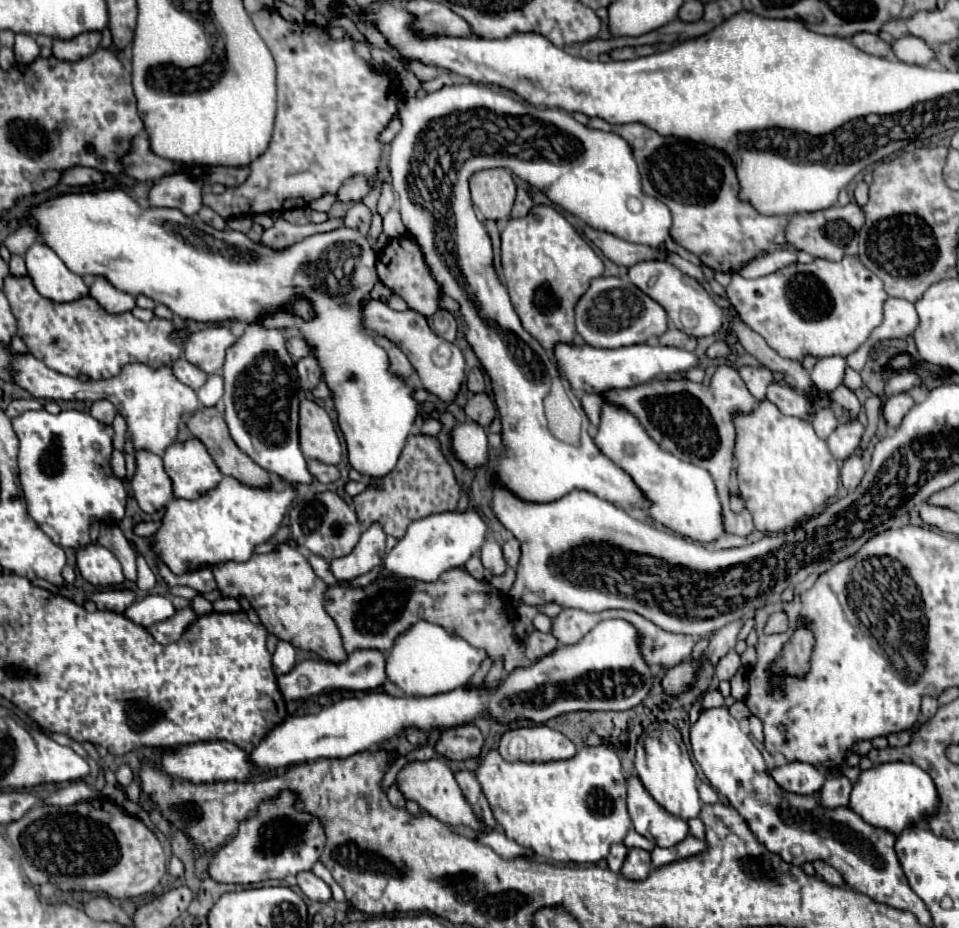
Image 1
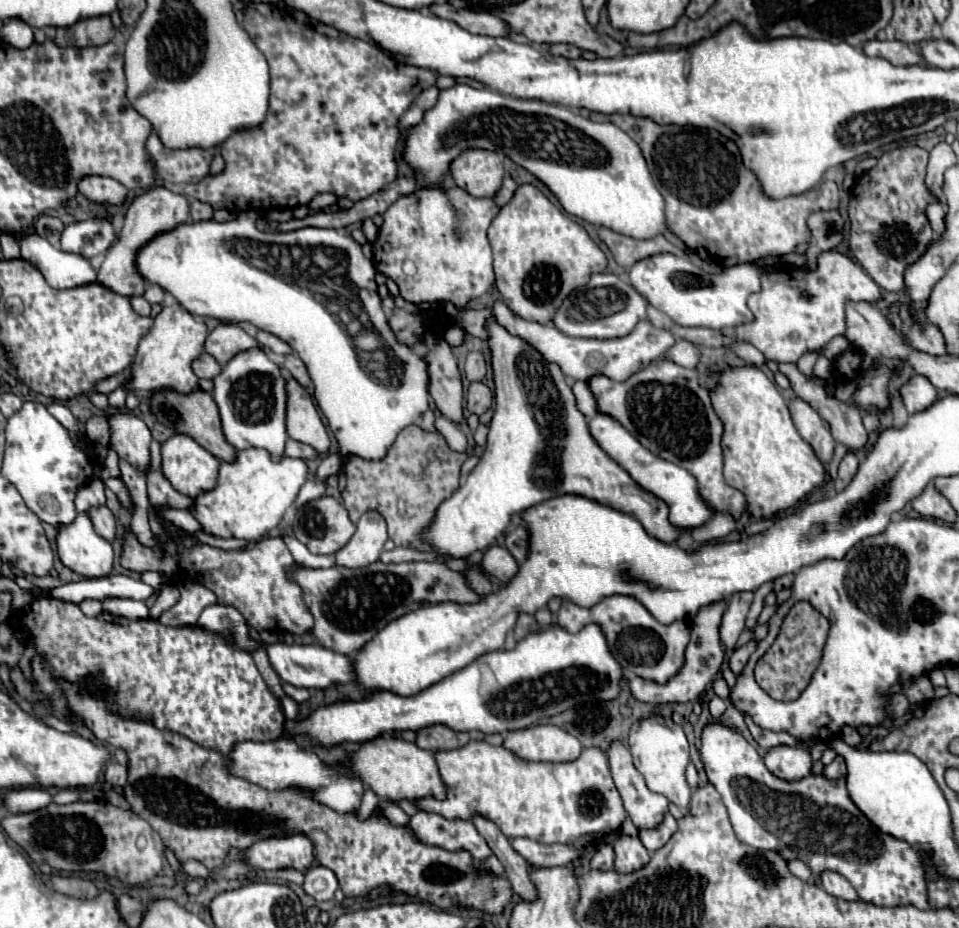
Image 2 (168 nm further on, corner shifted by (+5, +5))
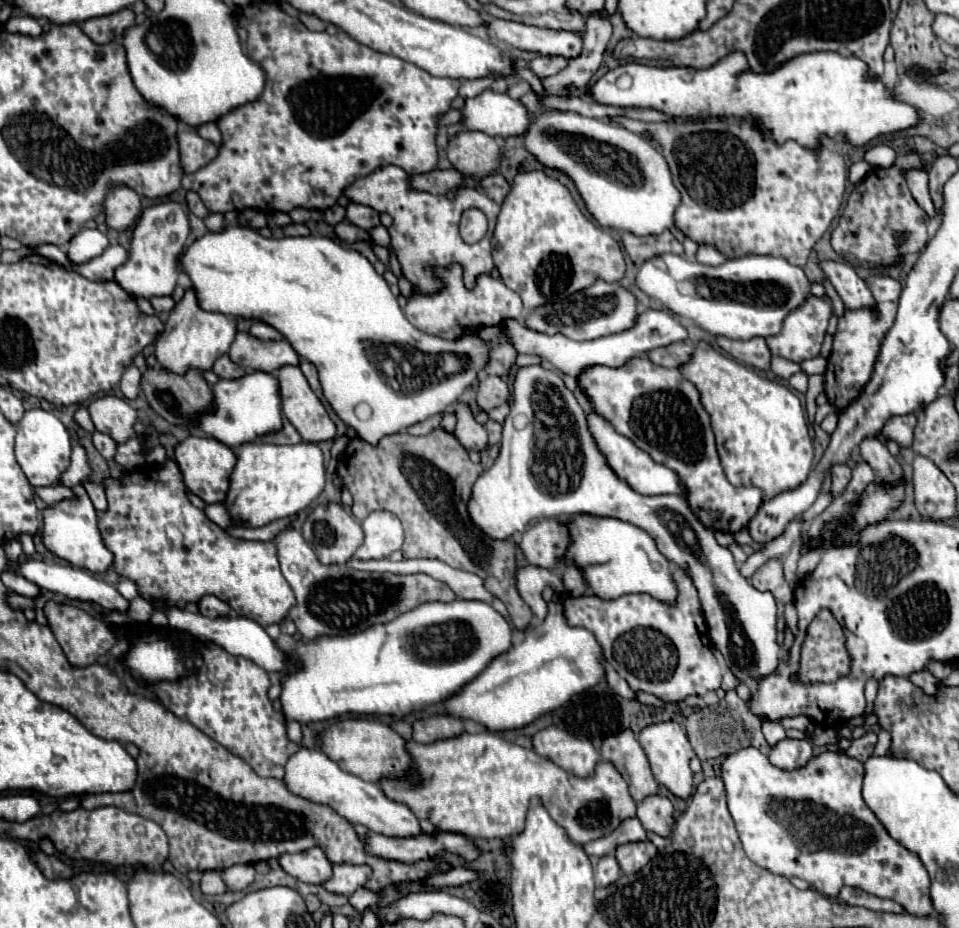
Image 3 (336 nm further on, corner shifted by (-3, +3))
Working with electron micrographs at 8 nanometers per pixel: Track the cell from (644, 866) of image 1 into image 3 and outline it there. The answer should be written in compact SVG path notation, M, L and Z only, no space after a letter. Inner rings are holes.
M630 842L616 848L616 860L624 874L636 874L652 856L656 856L656 846L652 842Z

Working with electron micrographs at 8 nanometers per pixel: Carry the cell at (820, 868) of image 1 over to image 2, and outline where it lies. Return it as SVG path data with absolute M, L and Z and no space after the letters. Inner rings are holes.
M832 870L822 872L820 882L822 882L822 888L832 896L838 896L838 898L844 898L844 900L858 900L858 894L850 886L850 882L838 872L832 872Z

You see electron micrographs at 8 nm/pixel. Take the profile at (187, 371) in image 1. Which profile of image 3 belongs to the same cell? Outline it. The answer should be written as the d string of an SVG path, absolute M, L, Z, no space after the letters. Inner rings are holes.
M222 354L222 356L214 362L212 372L218 374L220 378L242 378L242 376L246 374L246 370L240 368L238 364L234 364L228 354Z

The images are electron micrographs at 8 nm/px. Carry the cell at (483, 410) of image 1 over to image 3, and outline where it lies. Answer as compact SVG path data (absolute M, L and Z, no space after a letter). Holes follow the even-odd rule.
M482 376L478 386L478 406L488 412L500 404L504 404L510 396L508 384L500 376Z

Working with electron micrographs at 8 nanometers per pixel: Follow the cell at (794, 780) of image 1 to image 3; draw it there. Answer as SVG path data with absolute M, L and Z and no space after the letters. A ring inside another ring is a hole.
M784 738L772 748L768 758L774 766L792 770L792 768L798 768L800 764L806 764L812 758L812 746L808 740Z

